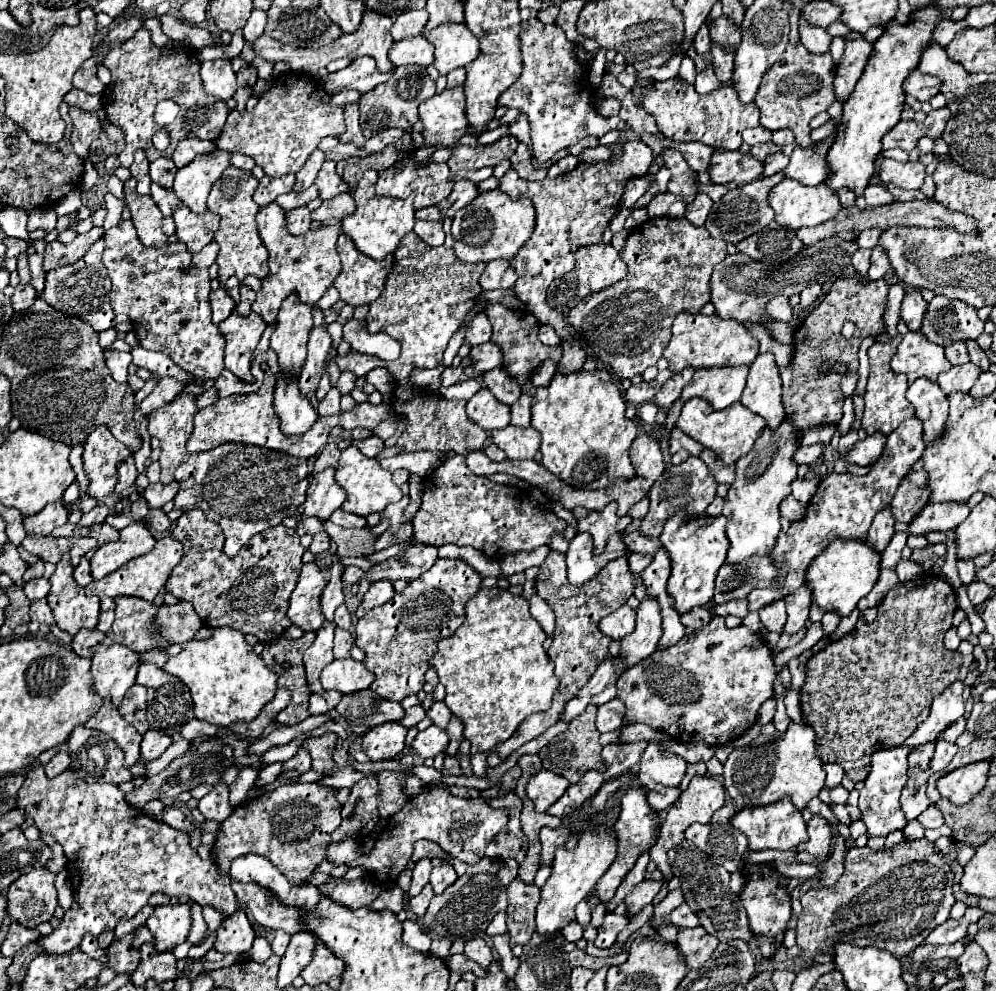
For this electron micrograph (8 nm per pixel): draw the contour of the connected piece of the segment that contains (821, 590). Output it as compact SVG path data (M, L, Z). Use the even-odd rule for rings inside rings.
M845 540L831 542L805 570L805 584L811 590L813 604L821 612L837 612L841 618L849 616L857 602L875 586L879 576L879 554L865 544L865 540Z

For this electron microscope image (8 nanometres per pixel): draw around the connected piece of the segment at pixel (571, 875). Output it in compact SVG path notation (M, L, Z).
M599 828L599 832L583 832L577 840L577 846L573 850L561 848L555 852L553 860L553 872L547 880L547 884L541 888L541 900L537 904L537 914L535 914L535 926L537 932L543 936L559 936L561 930L575 920L575 906L587 898L597 880L607 872L611 862L615 860L615 836L611 828Z

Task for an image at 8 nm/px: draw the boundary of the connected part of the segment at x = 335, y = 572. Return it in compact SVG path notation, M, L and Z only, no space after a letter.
M333 556L333 564L331 564L331 580L327 582L325 590L321 592L321 612L323 612L325 620L333 620L333 612L337 610L337 606L343 604L341 572L343 572L343 566L339 564L339 558Z

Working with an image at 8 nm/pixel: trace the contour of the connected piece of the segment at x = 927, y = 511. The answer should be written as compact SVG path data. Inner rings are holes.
M967 502L961 504L927 504L909 524L907 534L927 536L929 532L945 532L957 528L969 516Z

